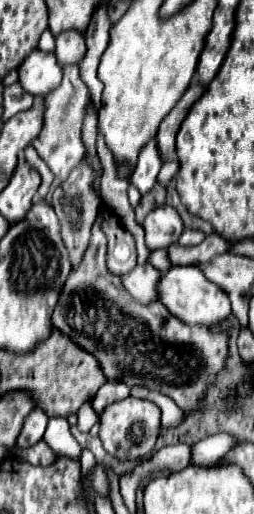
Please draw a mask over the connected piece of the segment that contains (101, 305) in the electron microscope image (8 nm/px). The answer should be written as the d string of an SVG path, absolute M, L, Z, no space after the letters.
M100 219L94 223L88 249L82 255L82 263L70 271L70 277L62 287L58 307L52 313L52 327L56 327L62 335L70 337L80 349L94 355L106 379L126 383L128 387L138 385L150 391L160 391L174 399L184 413L198 411L208 387L214 383L218 371L226 363L230 335L226 331L212 333L204 325L186 325L170 315L170 311L166 311L166 307L162 307L162 303L158 301L152 301L148 305L134 303L134 299L126 295L122 283L118 283L118 275L110 275L110 271L106 271L106 237L102 235L98 223Z

